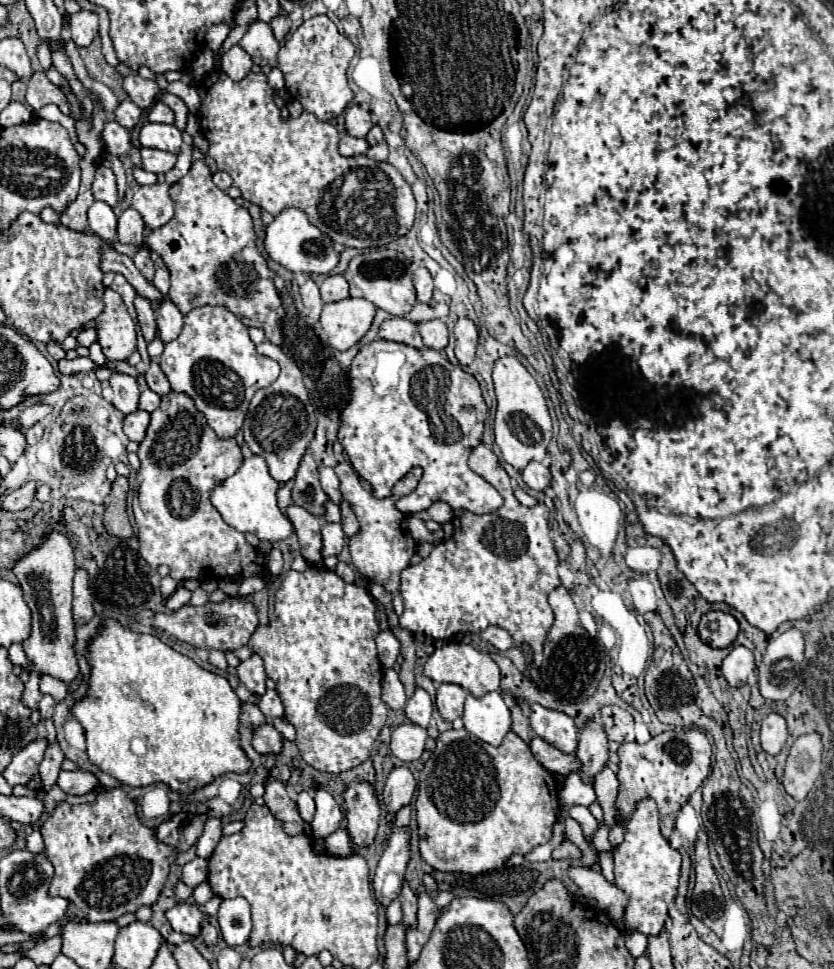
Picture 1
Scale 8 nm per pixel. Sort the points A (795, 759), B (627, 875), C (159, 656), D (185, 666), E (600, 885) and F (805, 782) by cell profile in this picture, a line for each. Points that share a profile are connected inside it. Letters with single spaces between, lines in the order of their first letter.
A F
B
C D
E

